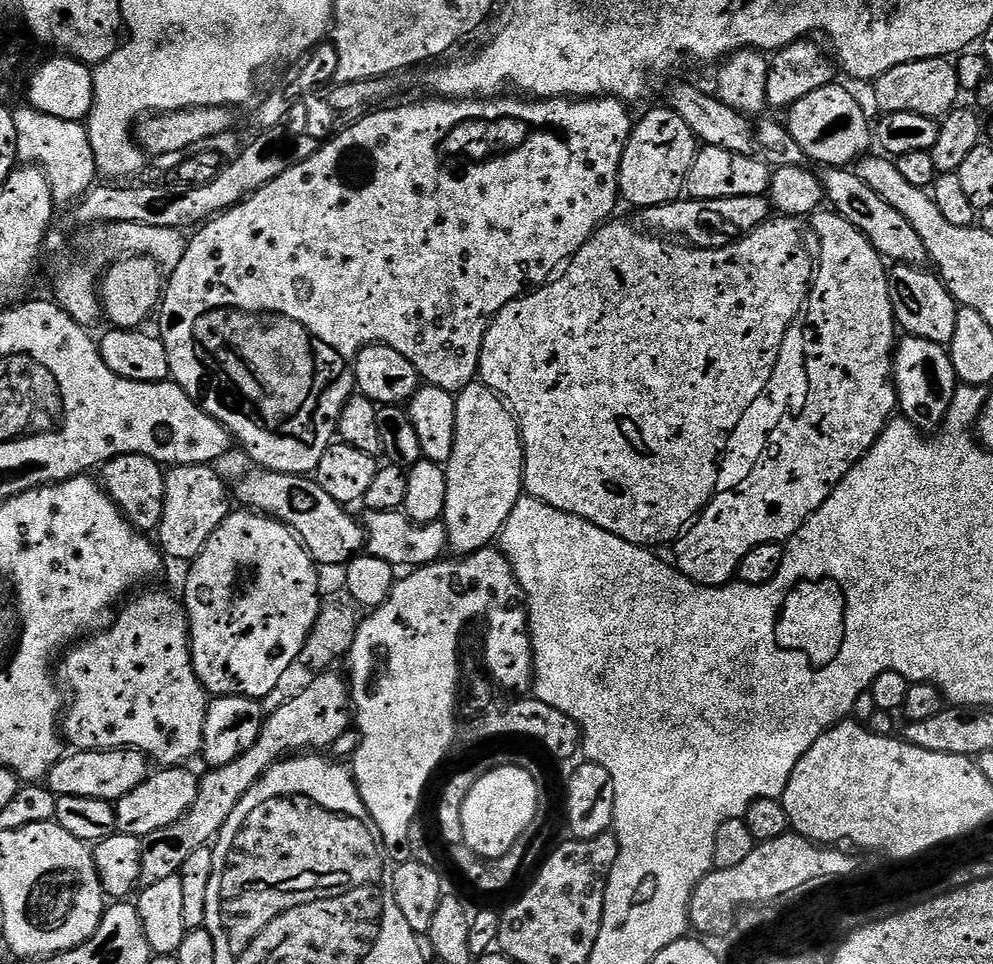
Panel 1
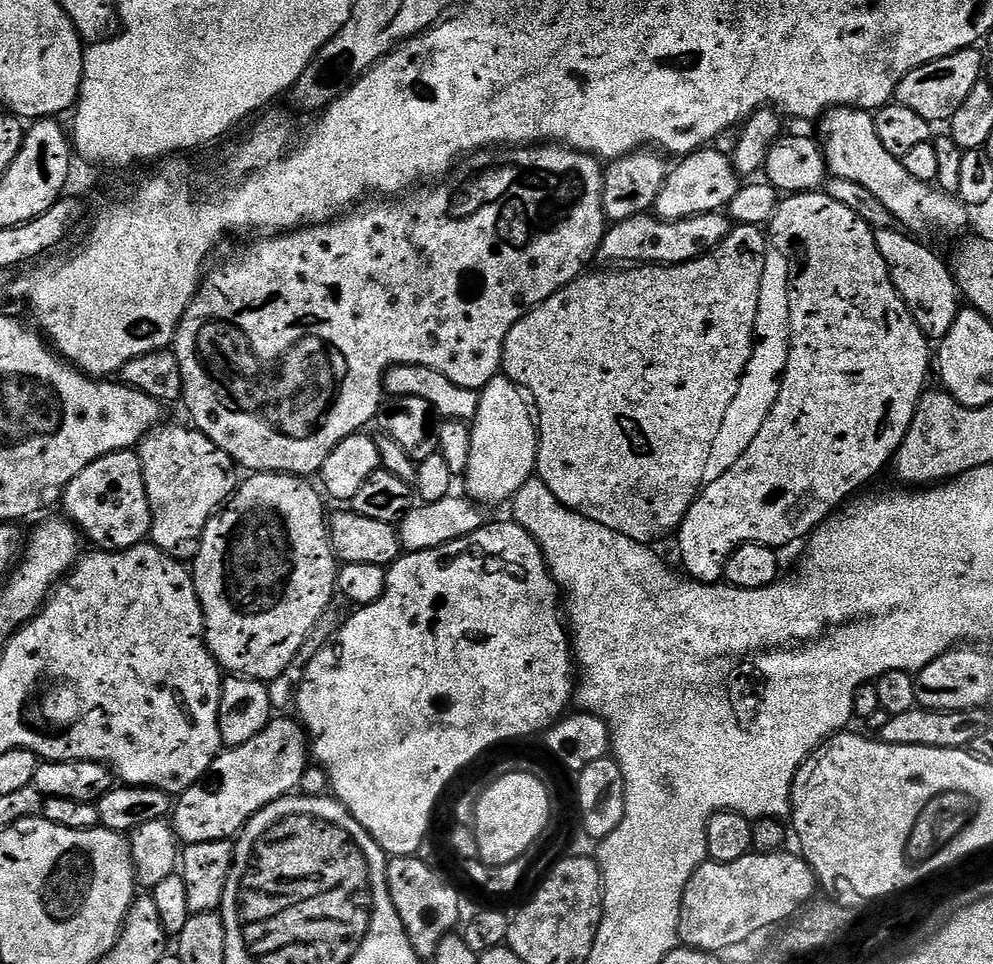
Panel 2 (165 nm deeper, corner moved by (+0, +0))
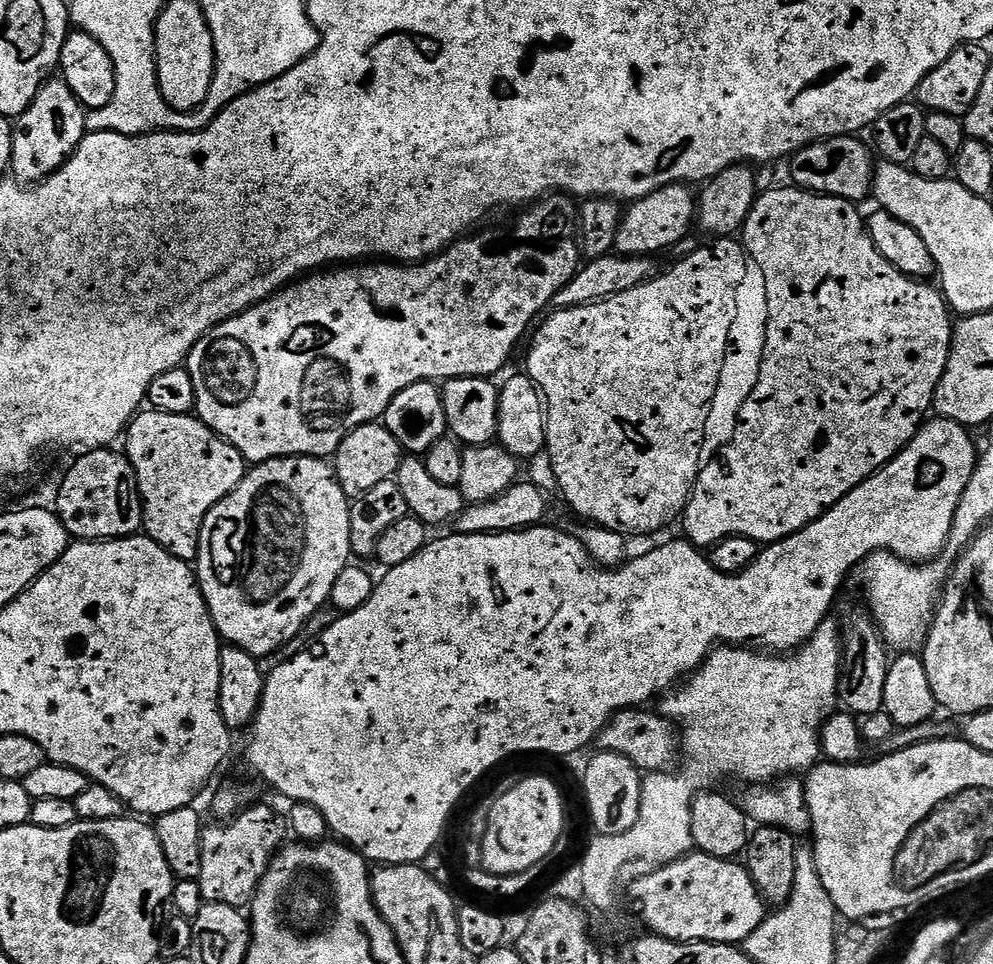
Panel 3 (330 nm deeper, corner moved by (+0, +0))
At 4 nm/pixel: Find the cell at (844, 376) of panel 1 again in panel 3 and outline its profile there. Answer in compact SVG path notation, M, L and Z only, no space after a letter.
M795 186L774 187L757 195L746 218L742 229L744 250L758 264L766 280L769 316L764 351L768 353L768 361L764 364L764 376L760 376L760 388L756 388L756 396L752 396L752 400L748 400L748 408L744 408L740 430L731 448L708 468L702 478L696 480L688 505L684 508L683 535L701 550L711 549L713 544L720 544L731 536L745 536L767 546L786 539L790 534L801 532L809 522L818 519L843 496L850 494L850 490L885 468L912 441L920 425L925 423L929 415L927 412L933 411L936 387L946 370L952 345L953 313L943 291L935 283L928 284L932 282L902 274L890 262L886 262L870 238L865 217L860 217L856 208L859 207L853 201L837 196L822 196Z

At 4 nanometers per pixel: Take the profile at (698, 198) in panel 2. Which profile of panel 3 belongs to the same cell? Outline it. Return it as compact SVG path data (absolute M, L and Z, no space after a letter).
M671 184L646 198L631 201L623 209L616 231L615 251L621 256L655 257L655 252L667 253L693 231L696 219L697 197L687 184Z

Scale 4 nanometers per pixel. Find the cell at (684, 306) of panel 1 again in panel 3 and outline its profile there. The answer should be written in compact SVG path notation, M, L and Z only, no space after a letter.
M720 238L715 242L708 242L701 246L696 253L692 253L684 259L677 259L674 266L669 272L664 272L653 275L651 278L644 281L643 284L634 286L630 290L626 290L622 294L614 294L613 296L607 296L605 300L597 300L594 304L583 304L577 308L556 308L553 311L553 316L545 315L542 323L531 333L530 341L532 345L528 348L528 369L526 369L526 375L533 381L536 387L539 389L541 396L543 397L543 403L546 405L546 419L547 419L547 445L546 445L546 457L552 463L550 468L551 475L556 478L556 488L558 492L564 495L564 500L577 512L580 516L585 516L585 521L591 522L593 525L601 528L609 528L612 532L618 532L621 534L627 534L632 536L644 536L647 532L656 532L659 528L664 528L667 524L672 524L681 519L684 515L684 508L688 505L688 498L692 494L693 487L696 483L694 474L696 473L696 448L700 448L700 432L704 432L704 416L708 412L708 384L716 384L717 382L717 361L722 359L722 330L724 330L724 316L732 310L734 307L734 282L740 280L742 275L742 262L740 261L740 253L743 252L743 243L737 242L732 238Z

